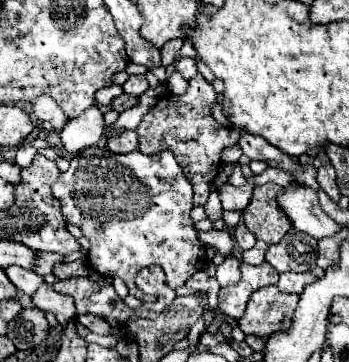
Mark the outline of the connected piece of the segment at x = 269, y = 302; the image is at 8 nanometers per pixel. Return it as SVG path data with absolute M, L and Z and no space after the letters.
M278 286L260 288L250 296L248 308L240 318L238 326L244 334L268 338L274 332L280 332L290 326L296 304L298 296L282 294Z

